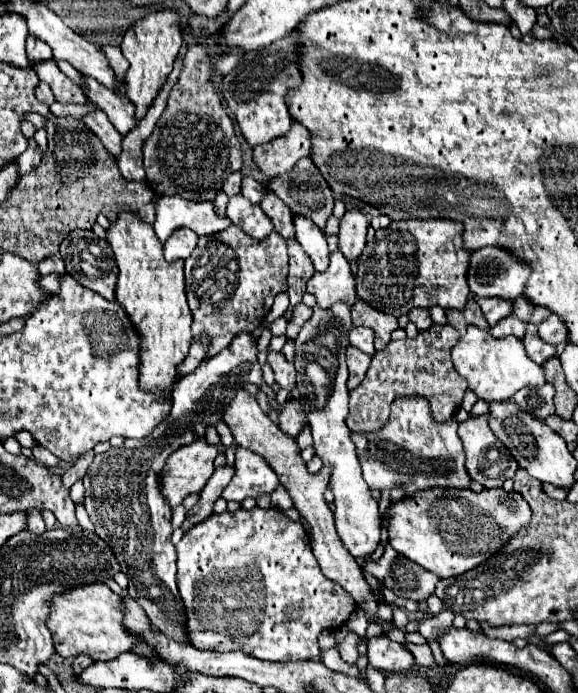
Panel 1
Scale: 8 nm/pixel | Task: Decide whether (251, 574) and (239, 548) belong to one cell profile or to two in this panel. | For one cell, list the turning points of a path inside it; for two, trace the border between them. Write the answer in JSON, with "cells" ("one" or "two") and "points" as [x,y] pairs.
{"cells":"one","points":[[249,560]]}

